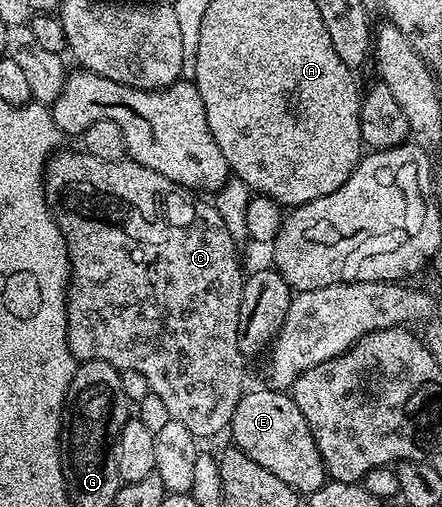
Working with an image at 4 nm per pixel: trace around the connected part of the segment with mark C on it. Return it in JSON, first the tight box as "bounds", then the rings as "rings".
{"bounds":[44,151,246,438],"rings":[[[83,151],[64,152],[53,152],[48,159],[48,164],[44,166],[44,199],[48,202],[52,218],[66,239],[68,262],[72,264],[72,275],[68,282],[68,327],[66,329],[70,351],[80,363],[105,361],[118,370],[138,371],[149,383],[151,392],[158,395],[162,403],[166,403],[172,420],[182,423],[182,427],[186,427],[186,431],[190,431],[196,438],[212,437],[223,429],[225,432],[231,426],[234,411],[246,392],[246,386],[244,386],[246,356],[239,349],[238,343],[239,308],[242,304],[246,273],[240,270],[240,257],[236,254],[238,241],[227,231],[226,224],[222,223],[222,216],[211,200],[197,195],[193,190],[176,185],[170,179],[166,179],[166,175],[158,175],[158,171],[150,171],[150,167],[142,167],[131,159],[107,161]]]}

